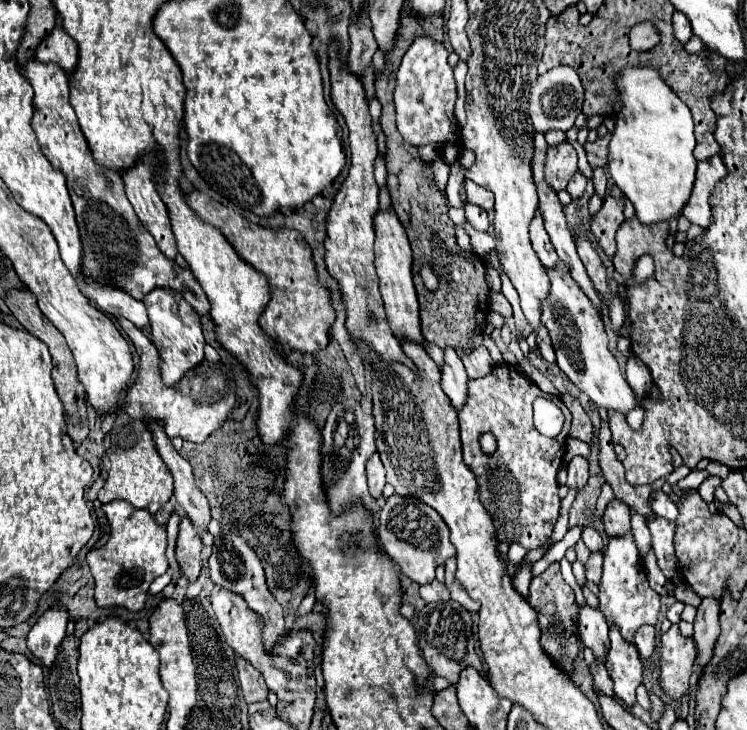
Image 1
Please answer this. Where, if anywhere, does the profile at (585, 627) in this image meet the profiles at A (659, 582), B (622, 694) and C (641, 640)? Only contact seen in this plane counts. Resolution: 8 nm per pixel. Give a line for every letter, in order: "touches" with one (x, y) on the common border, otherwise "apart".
A: apart
B: touches (609, 644)
C: apart

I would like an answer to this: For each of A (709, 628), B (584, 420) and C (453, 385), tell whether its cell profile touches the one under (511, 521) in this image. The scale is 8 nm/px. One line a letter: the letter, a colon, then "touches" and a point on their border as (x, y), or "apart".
A: apart
B: touches (570, 414)
C: touches (466, 396)

